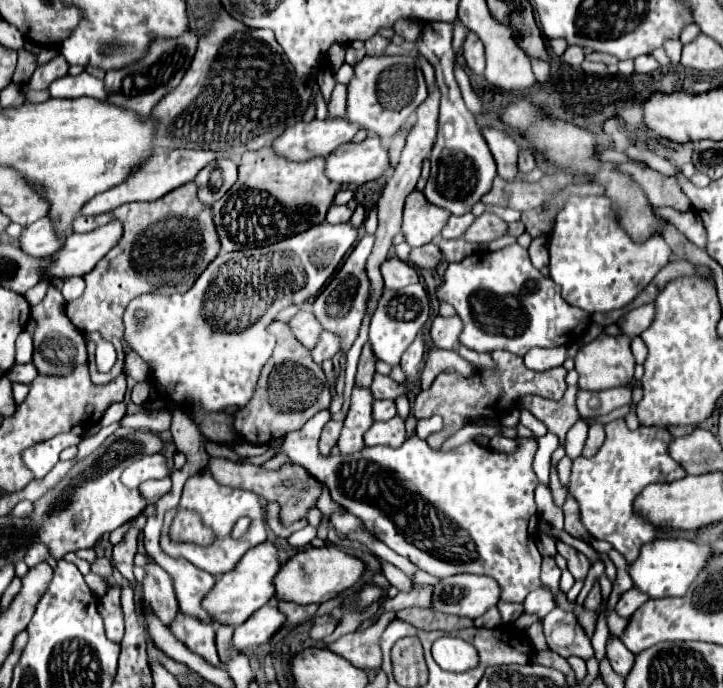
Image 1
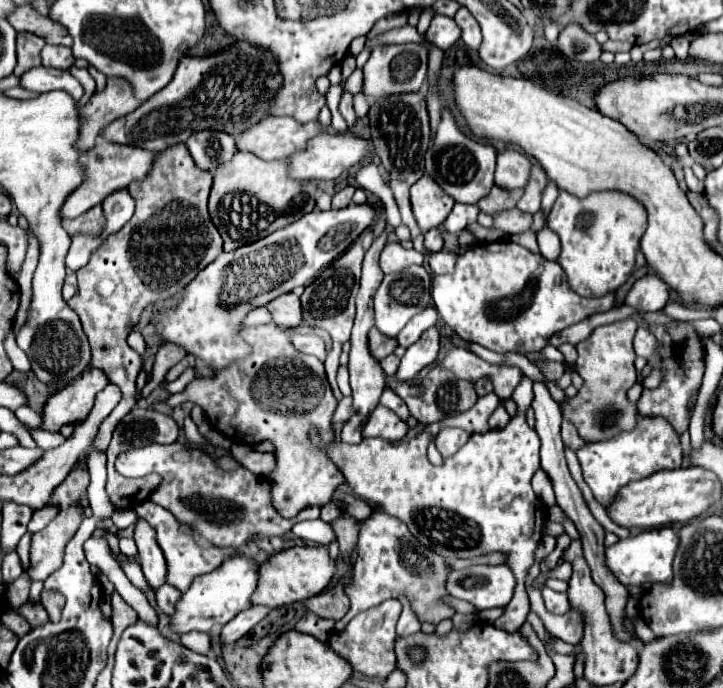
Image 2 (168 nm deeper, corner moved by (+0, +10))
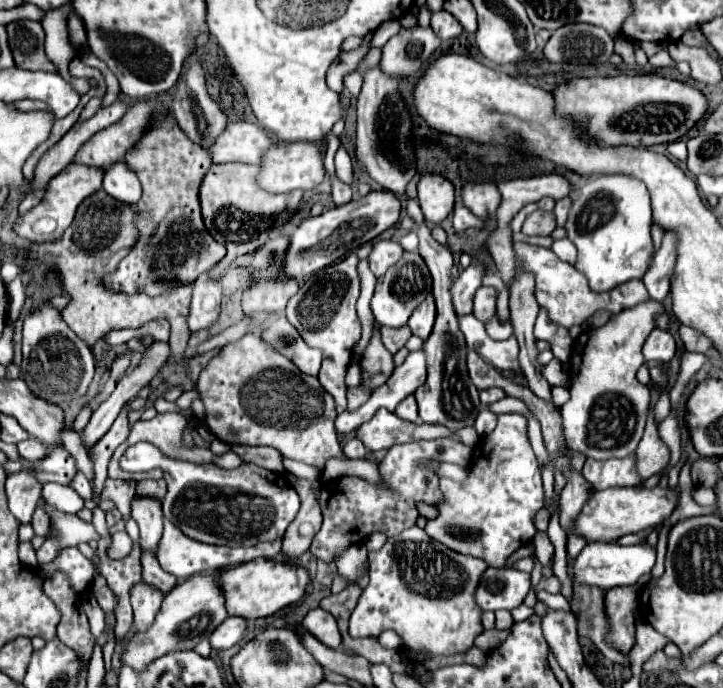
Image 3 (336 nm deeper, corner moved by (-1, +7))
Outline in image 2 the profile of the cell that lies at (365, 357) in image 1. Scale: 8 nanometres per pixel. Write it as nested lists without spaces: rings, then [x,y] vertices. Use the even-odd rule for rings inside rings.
[[[371,328],[369,332],[369,352],[375,360],[383,360],[385,356],[389,356],[397,346],[395,338],[385,338],[383,334],[379,334],[377,328]]]

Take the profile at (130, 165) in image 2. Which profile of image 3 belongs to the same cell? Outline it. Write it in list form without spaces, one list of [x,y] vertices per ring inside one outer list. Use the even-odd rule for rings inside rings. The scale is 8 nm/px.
[[[68,165],[66,169],[62,169],[62,173],[58,173],[44,191],[42,201],[32,207],[30,211],[26,211],[24,215],[20,215],[12,229],[18,237],[28,239],[32,243],[46,243],[46,241],[58,241],[66,227],[72,223],[74,213],[78,209],[78,205],[82,203],[82,199],[86,199],[88,193],[94,193],[102,187],[102,171],[94,169],[94,167],[86,167],[86,165]]]

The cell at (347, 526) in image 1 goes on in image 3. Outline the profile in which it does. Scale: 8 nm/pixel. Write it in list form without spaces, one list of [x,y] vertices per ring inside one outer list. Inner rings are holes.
[[[410,527],[406,531],[402,531],[400,535],[394,535],[390,537],[384,547],[380,551],[372,551],[368,555],[368,561],[370,561],[370,585],[362,591],[360,599],[358,599],[358,605],[356,609],[352,611],[350,615],[350,637],[378,637],[382,631],[386,629],[392,629],[398,633],[398,637],[402,639],[402,647],[408,649],[408,651],[416,651],[416,653],[428,653],[428,655],[454,655],[454,653],[466,653],[472,645],[474,645],[474,639],[484,631],[482,627],[482,609],[478,607],[478,603],[474,601],[474,593],[476,593],[476,587],[478,587],[478,581],[482,577],[482,573],[488,569],[488,563],[482,561],[482,559],[476,559],[476,557],[470,557],[470,555],[462,555],[462,553],[456,553],[452,549],[448,549],[446,545],[440,545],[438,541],[430,539],[426,535],[424,529],[420,527]]]

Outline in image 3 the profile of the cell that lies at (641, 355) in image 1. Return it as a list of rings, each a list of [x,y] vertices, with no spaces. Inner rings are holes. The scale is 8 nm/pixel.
[[[654,329],[646,343],[644,343],[644,359],[646,361],[662,361],[668,363],[676,353],[676,341],[672,337],[672,333],[662,331],[662,329]]]

